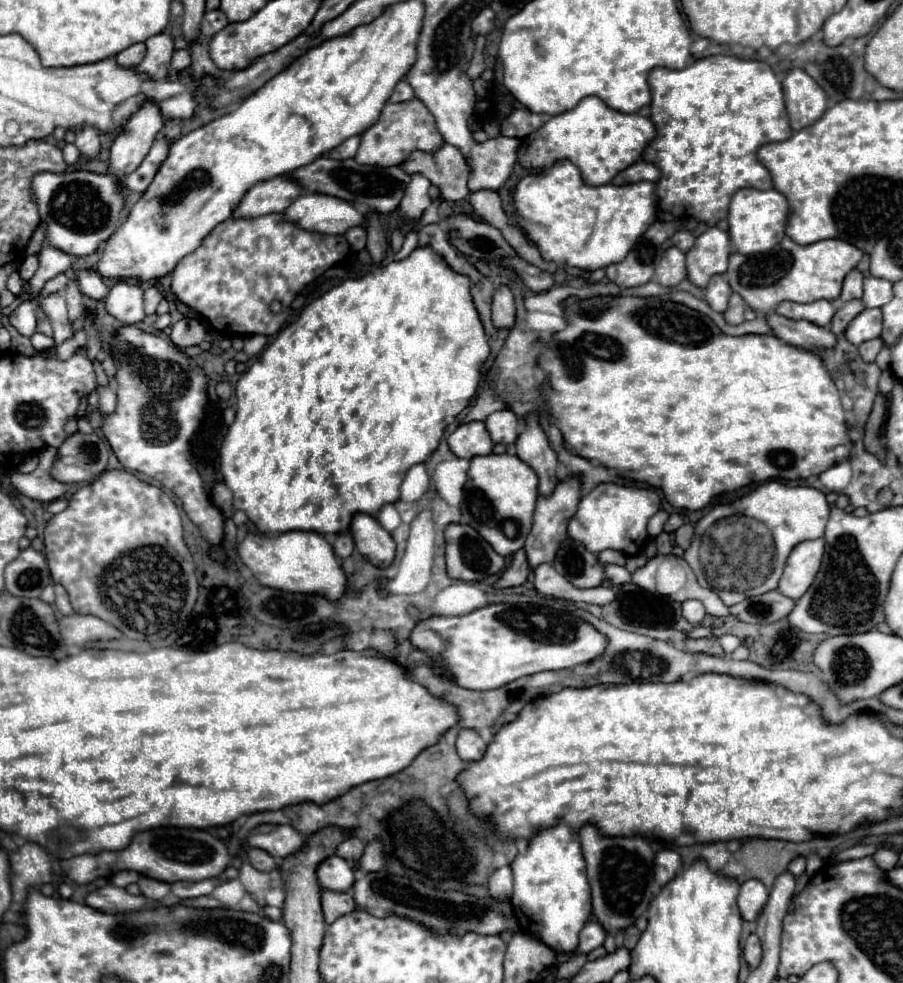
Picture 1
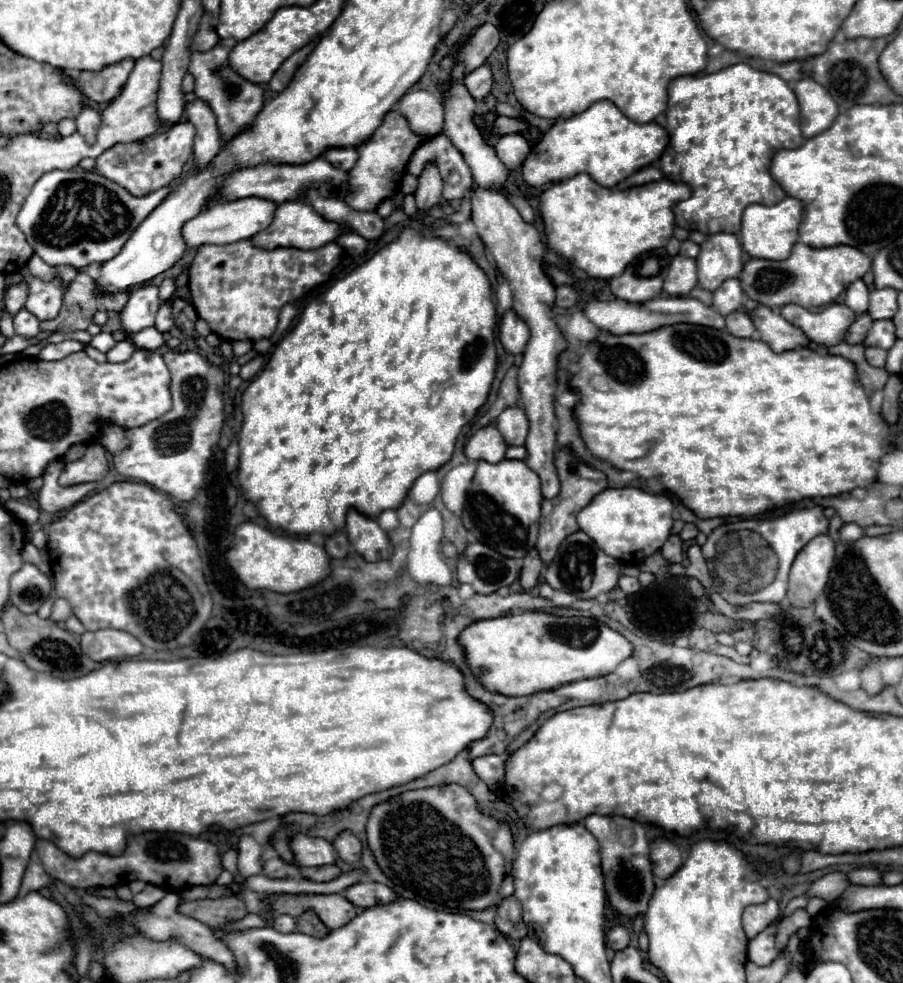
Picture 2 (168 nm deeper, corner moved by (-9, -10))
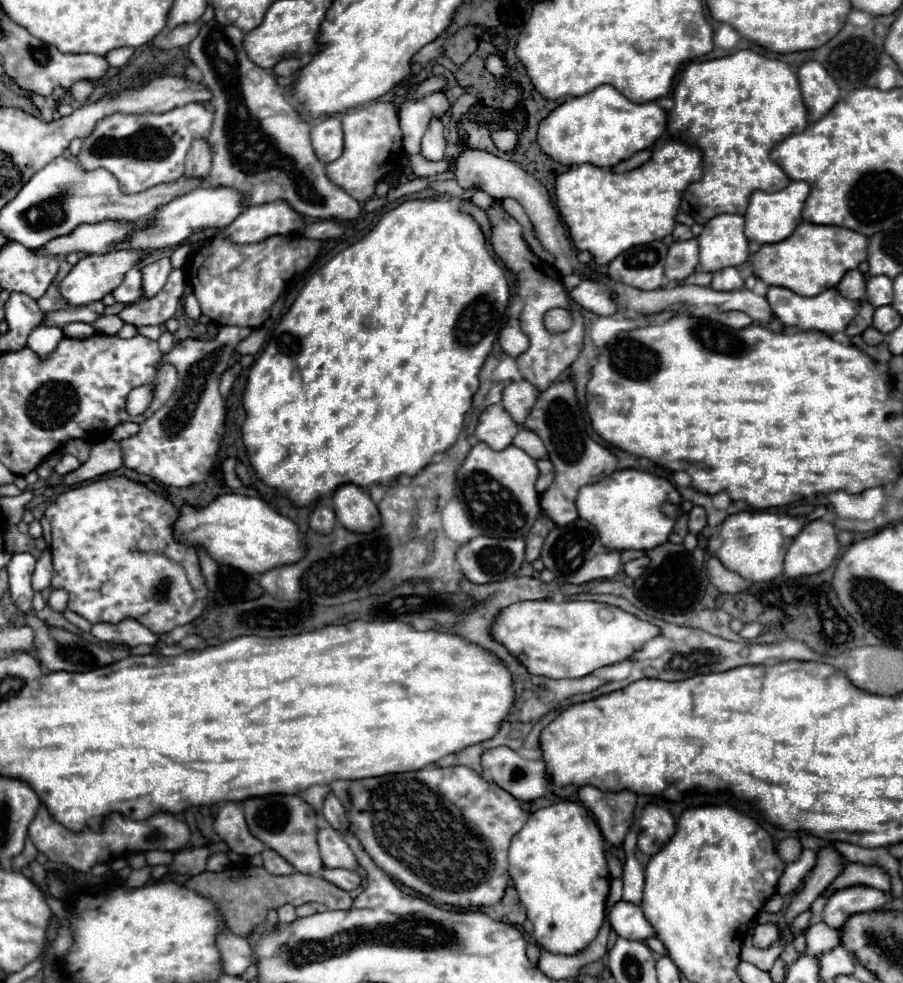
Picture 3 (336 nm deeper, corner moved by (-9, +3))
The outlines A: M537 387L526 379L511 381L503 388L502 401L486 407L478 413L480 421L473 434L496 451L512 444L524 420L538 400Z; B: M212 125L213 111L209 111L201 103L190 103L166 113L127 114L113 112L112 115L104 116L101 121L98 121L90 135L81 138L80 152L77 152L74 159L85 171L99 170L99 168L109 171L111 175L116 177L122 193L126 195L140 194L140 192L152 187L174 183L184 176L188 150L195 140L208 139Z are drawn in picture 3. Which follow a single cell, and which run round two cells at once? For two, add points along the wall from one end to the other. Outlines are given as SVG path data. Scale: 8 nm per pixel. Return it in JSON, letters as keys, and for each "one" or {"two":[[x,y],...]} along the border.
{"A":{"two":[[500,404],[509,415],[520,426]]},"B":"one"}

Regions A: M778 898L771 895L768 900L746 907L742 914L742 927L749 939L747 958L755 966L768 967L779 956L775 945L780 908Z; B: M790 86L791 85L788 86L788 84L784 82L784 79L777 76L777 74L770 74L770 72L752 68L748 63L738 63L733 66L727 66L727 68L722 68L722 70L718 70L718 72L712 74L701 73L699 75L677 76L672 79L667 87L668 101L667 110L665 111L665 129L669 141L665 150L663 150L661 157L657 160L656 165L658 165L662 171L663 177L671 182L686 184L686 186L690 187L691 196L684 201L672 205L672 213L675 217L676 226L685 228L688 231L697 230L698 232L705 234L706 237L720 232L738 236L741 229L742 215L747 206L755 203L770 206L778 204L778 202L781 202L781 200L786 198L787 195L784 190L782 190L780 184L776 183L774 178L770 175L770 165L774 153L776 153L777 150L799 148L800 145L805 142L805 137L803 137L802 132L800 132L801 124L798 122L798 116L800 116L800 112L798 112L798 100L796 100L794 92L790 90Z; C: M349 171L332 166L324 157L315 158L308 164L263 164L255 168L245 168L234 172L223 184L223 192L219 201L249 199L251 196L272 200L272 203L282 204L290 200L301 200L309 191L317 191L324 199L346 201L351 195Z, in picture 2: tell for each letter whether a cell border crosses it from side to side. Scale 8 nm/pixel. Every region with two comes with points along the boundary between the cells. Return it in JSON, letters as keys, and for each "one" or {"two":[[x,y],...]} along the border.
{"A":{"two":[[775,922],[762,930],[749,940]]},"B":"one","C":"one"}

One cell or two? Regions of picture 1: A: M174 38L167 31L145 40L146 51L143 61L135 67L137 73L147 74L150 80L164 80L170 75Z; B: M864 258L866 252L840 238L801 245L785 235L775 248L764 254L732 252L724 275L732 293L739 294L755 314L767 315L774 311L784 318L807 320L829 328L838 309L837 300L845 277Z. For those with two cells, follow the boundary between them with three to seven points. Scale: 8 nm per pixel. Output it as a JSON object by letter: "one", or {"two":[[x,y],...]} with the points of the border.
{"A":"one","B":{"two":[[836,301],[824,298],[804,303],[784,300],[774,311]]}}

